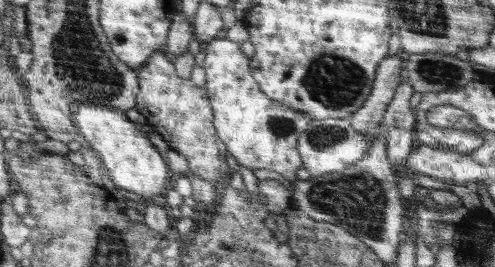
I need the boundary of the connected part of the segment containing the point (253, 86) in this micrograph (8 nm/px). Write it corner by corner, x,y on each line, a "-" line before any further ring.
224,36
207,42
202,67
206,73
206,88
214,109
214,128
236,161
254,169
277,171
289,181
298,180
295,172
304,167
298,140
311,124
307,115
301,115
283,103
273,101
257,85
251,69
250,57
241,53
241,47

